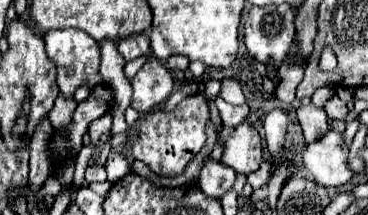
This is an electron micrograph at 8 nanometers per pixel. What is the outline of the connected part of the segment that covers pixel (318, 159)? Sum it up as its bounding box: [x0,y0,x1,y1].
[302,131,352,189]

